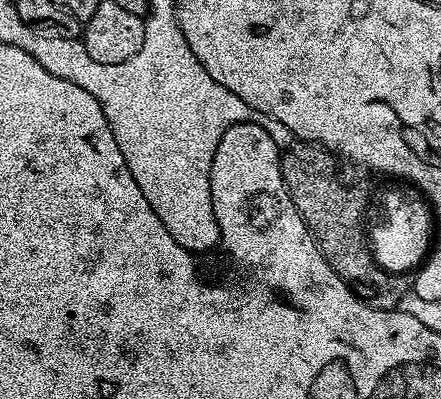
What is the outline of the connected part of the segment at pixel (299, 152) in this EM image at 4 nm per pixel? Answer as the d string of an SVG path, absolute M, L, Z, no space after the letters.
M297 140L295 143L289 144L287 146L286 152L283 154L280 170L284 175L284 182L286 183L286 187L290 191L290 195L294 199L294 203L298 207L300 214L302 215L304 222L308 224L308 230L312 234L313 237L316 238L316 244L319 245L320 249L324 252L324 258L332 264L332 270L335 271L338 276L344 280L346 284L350 286L351 289L359 295L364 302L372 309L400 309L400 300L410 292L410 281L407 276L403 273L390 273L385 270L382 266L380 266L375 258L373 257L373 252L370 248L370 237L366 232L366 225L364 229L364 205L360 202L360 197L355 193L354 190L351 189L350 186L347 185L346 182L340 178L340 173L336 170L336 164L338 164L337 158L333 153L329 151L329 149L323 149L321 145L316 145L313 141L301 141Z

